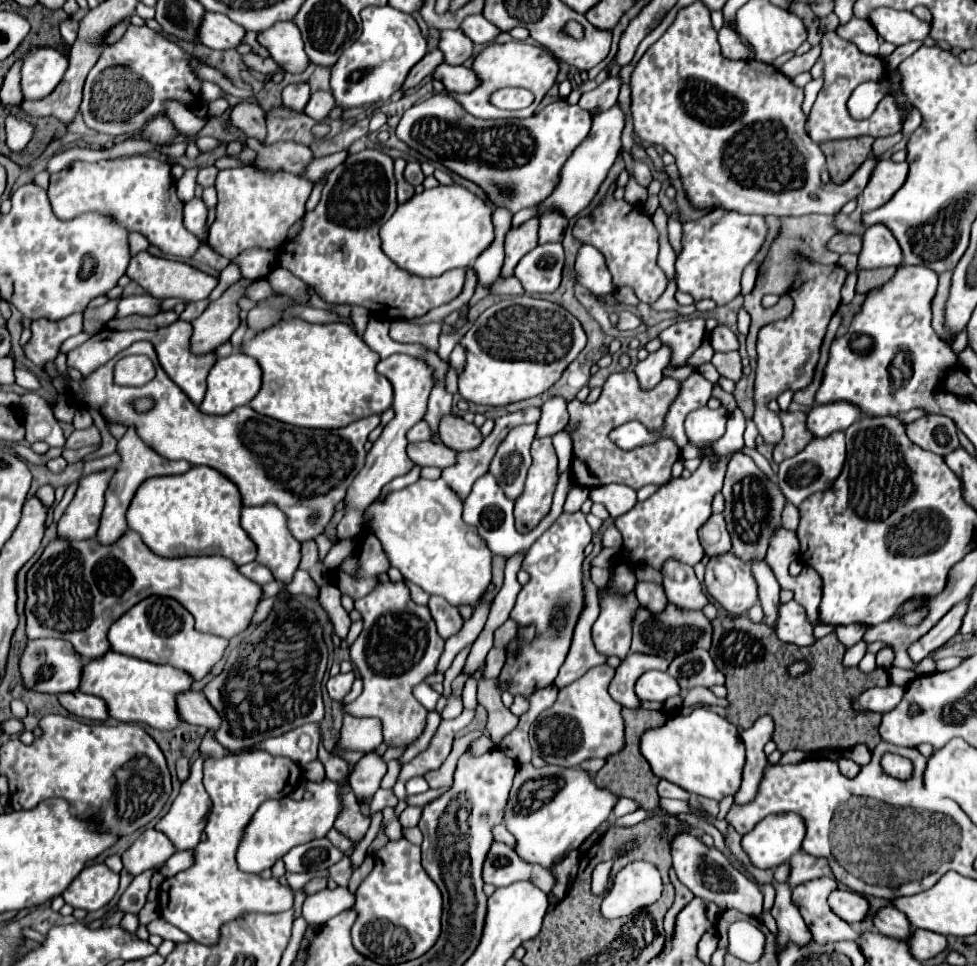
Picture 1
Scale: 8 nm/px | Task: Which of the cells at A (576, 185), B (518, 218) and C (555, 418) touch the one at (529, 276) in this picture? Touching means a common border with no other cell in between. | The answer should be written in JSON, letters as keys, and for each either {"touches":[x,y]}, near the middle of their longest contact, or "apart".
{"A":"apart","B":"apart","C":"apart"}

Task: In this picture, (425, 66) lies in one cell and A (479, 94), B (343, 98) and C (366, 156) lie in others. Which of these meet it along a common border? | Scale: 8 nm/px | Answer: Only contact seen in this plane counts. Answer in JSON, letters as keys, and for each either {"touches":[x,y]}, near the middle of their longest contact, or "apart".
{"A":"apart","B":{"touches":[411,69]},"C":"apart"}

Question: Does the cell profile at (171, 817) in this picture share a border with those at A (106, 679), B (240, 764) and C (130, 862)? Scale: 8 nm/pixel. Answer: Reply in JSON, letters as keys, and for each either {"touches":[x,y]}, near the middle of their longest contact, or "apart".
{"A":"apart","B":{"touches":[207,794]},"C":{"touches":[166,837]}}

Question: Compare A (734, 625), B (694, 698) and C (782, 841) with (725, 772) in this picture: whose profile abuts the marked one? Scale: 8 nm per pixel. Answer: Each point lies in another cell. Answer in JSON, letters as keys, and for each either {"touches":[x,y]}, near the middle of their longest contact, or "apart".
{"A":{"touches":[726,719]},"B":{"touches":[706,706]},"C":"apart"}

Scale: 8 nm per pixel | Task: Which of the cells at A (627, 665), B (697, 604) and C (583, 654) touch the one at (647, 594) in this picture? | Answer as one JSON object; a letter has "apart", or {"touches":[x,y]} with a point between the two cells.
{"A":"apart","B":{"touches":[665,594]},"C":"apart"}

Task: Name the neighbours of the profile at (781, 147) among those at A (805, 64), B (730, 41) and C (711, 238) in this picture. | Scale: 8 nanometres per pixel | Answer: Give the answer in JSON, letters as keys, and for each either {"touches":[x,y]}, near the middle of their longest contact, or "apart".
{"A":{"touches":[785,74]},"B":{"touches":[724,54]},"C":{"touches":[739,212]}}

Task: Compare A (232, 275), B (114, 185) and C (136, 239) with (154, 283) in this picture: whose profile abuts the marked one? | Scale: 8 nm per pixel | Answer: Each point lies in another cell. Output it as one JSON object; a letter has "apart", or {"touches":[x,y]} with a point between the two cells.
{"A":{"touches":[213,289]},"B":{"touches":[179,259]},"C":{"touches":[138,252]}}

